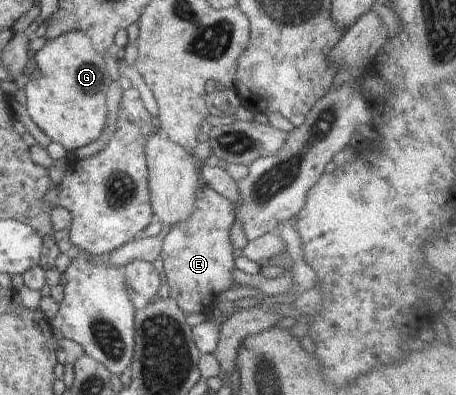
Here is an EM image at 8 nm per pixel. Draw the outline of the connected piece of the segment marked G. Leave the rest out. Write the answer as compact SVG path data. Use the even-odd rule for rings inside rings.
M79 30L67 32L47 41L34 57L40 69L39 78L29 80L25 86L26 109L31 120L51 138L59 142L67 151L74 151L93 144L105 130L107 124L106 95L113 78L102 55L93 48L91 39Z

